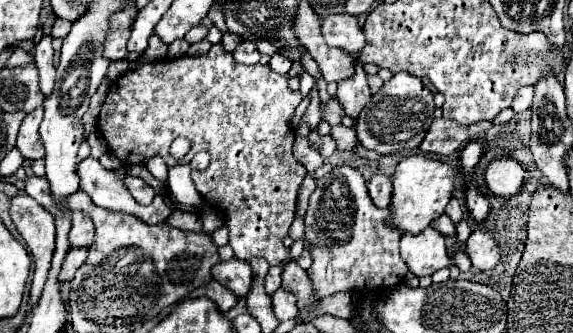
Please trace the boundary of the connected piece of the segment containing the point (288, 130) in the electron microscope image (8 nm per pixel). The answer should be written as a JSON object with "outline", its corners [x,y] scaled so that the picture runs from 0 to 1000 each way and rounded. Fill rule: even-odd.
{"outline":[[[372,135],[368,153],[365,153],[361,165],[351,165],[351,171],[326,171],[326,165],[323,165],[323,171],[305,177],[305,183],[298,183],[298,177],[264,183],[264,189],[253,189],[250,201],[243,201],[243,207],[225,207],[215,231],[208,231],[204,243],[197,243],[197,255],[190,261],[190,279],[187,279],[187,291],[183,291],[180,315],[176,315],[176,339],[173,339],[173,357],[169,357],[169,387],[173,387],[176,411],[183,417],[187,441],[215,483],[215,495],[243,495],[243,489],[253,495],[264,471],[277,465],[277,471],[288,477],[291,502],[305,502],[305,495],[333,489],[333,477],[337,477],[340,459],[347,459],[347,453],[365,453],[365,459],[368,459],[368,489],[365,489],[365,502],[361,502],[358,514],[344,514],[344,508],[333,514],[333,532],[337,532],[337,550],[340,550],[344,574],[351,580],[351,592],[354,592],[368,622],[379,622],[379,628],[386,628],[386,634],[393,640],[393,658],[396,658],[393,676],[396,676],[396,688],[400,688],[400,736],[403,736],[403,748],[410,754],[410,772],[428,778],[428,784],[435,784],[438,772],[459,772],[468,784],[471,799],[480,799],[496,784],[503,769],[504,745],[494,736],[494,718],[501,712],[501,694],[504,694],[504,682],[508,682],[508,670],[511,670],[511,658],[515,658],[518,574],[522,574],[522,562],[525,562],[525,550],[529,550],[529,538],[532,538],[532,526],[536,526],[532,502],[511,471],[508,441],[511,441],[515,393],[511,393],[511,381],[504,375],[504,357],[508,357],[511,333],[518,327],[518,315],[525,309],[529,291],[525,291],[522,273],[504,273],[501,243],[504,243],[501,225],[480,219],[469,195],[455,195],[455,189],[435,195],[435,201],[431,201],[431,195],[417,195],[417,189],[407,183],[407,159],[393,159],[386,135]],[[305,411],[326,411],[326,417],[333,417],[333,429],[337,429],[330,465],[323,465],[319,477],[302,477],[302,471],[295,465],[295,435],[302,429]]]}

